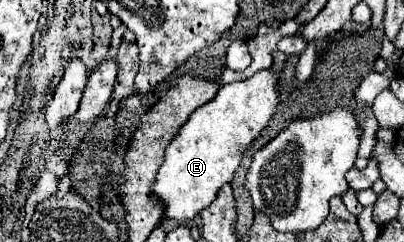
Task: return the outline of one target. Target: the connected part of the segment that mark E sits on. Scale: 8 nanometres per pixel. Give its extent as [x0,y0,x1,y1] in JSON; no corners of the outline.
[153,54,287,220]

